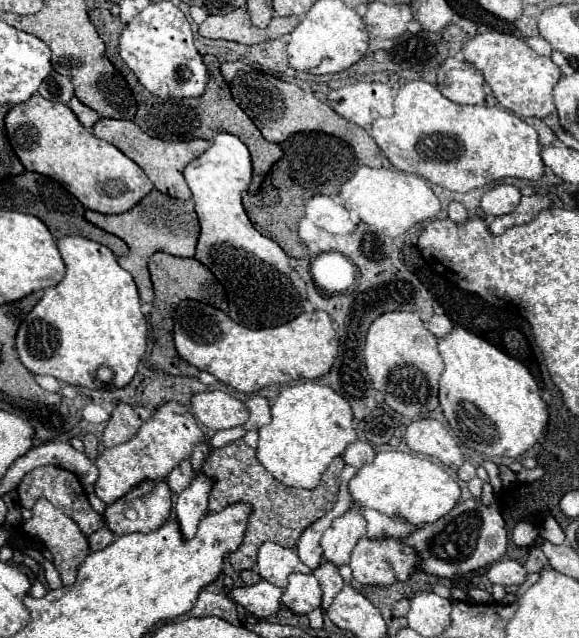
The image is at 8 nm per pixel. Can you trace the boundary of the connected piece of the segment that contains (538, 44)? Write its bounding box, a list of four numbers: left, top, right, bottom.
[526,36,552,56]

